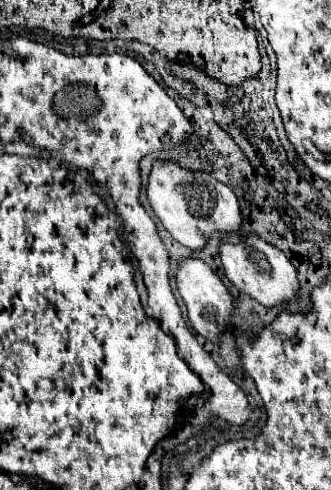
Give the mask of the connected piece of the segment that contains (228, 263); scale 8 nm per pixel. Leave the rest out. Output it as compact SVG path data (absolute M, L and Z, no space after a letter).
M243 235L241 243L221 243L219 259L223 265L225 277L241 293L247 293L249 297L257 299L261 305L271 307L271 305L289 301L295 297L295 291L299 289L295 265L285 257L283 251L279 251L275 245L259 239L257 235Z

